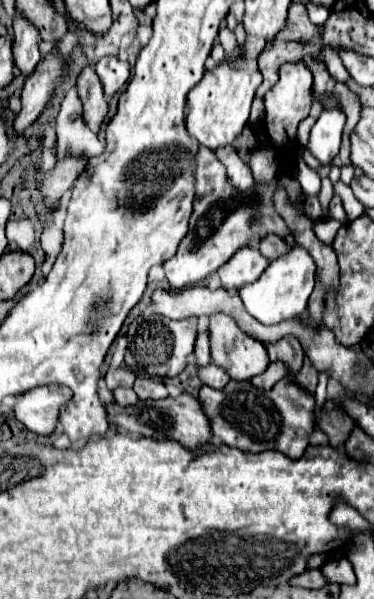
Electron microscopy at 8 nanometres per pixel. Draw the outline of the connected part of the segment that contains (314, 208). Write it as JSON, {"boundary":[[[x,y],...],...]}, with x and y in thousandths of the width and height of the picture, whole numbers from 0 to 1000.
{"boundary":[[[824,327],[807,347],[813,347],[813,354],[818,354],[834,367],[856,367],[856,361],[861,361],[861,344],[856,344],[856,337],[850,337],[850,327]]]}

